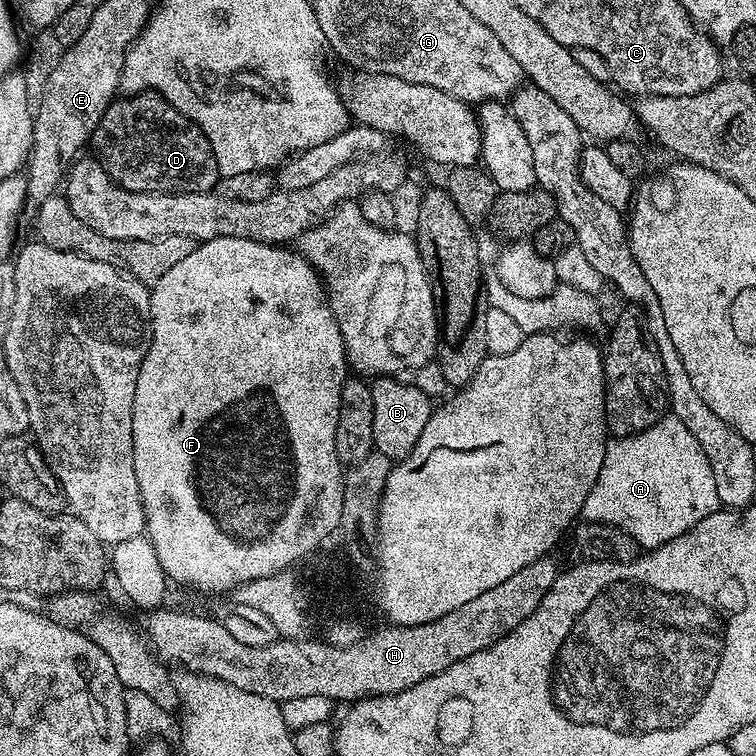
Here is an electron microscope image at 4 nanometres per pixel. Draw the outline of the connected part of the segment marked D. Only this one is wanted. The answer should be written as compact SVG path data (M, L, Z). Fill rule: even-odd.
M156 91L113 100L96 128L95 144L95 159L128 191L212 192L221 179L207 134Z

